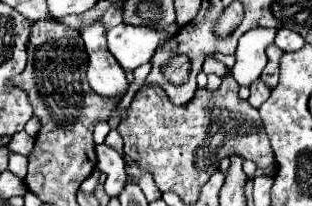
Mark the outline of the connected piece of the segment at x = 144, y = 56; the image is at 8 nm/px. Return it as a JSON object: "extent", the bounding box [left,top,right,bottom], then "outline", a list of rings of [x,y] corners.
{"extent":[108,23,176,71],"outline":[[[122,23],[114,29],[108,29],[108,51],[114,55],[114,59],[122,65],[124,71],[134,71],[136,67],[150,61],[158,47],[158,41],[172,37],[176,31],[176,25],[170,25],[162,31],[154,31],[148,27],[134,27]]]}

